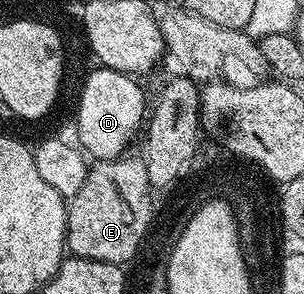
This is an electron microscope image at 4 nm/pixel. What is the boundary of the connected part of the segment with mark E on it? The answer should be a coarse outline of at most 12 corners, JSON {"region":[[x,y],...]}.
{"region":[[146,160],[91,162],[66,209],[75,259],[125,259],[146,226]]}

